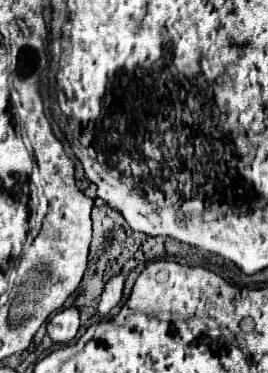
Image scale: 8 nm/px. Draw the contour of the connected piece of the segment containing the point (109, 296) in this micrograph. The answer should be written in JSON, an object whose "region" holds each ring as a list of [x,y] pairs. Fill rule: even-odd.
{"region":[[[114,275],[106,281],[104,291],[100,295],[100,303],[98,303],[98,313],[106,315],[110,313],[122,299],[122,287],[124,287],[124,277],[122,275]]]}

